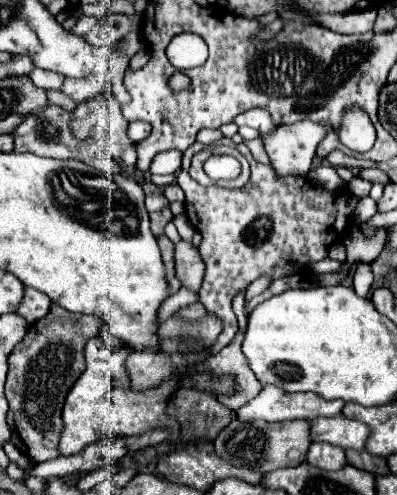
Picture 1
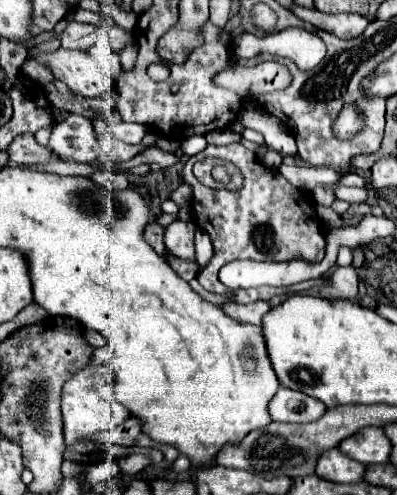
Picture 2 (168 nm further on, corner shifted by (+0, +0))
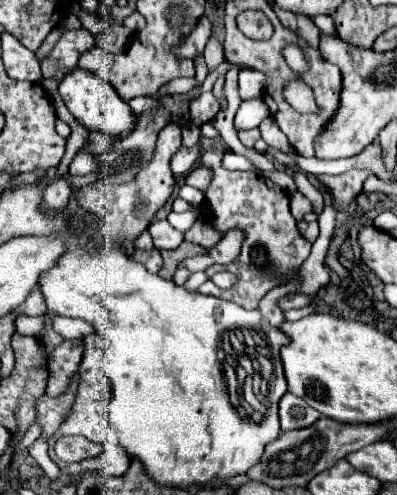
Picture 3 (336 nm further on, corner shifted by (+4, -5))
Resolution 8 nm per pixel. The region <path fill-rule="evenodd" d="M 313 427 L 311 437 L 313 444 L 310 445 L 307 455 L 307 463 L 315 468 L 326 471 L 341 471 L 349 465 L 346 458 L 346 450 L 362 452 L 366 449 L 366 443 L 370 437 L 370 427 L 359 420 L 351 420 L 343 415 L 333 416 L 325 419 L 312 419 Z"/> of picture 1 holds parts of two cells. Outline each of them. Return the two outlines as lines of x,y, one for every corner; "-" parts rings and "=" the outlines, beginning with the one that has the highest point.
343,415
325,419
312,419
311,437
313,442
328,443
337,448
362,452
370,437
370,427
359,420
=
313,442
307,455
307,463
326,471
341,471
349,465
343,448
328,443

